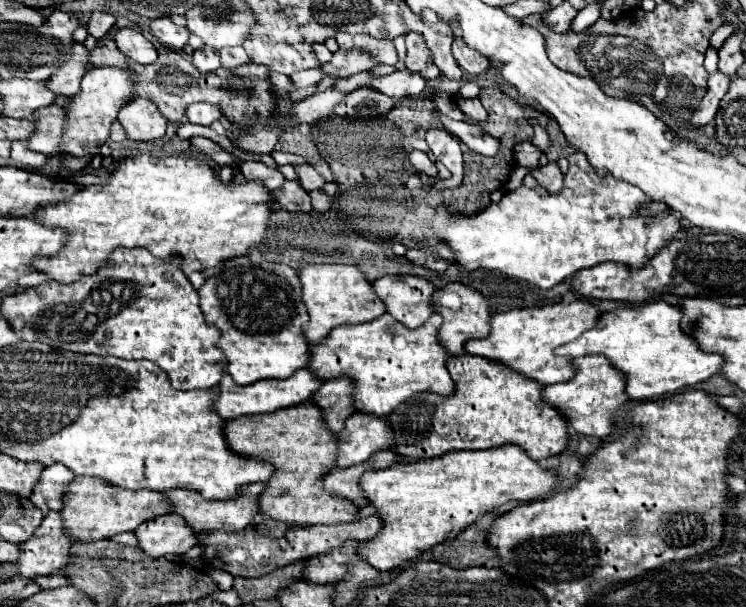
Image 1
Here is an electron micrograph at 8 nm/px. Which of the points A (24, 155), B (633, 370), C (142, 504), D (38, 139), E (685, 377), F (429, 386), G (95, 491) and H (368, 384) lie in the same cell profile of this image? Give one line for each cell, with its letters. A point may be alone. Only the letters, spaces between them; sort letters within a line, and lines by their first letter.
A
B E
C G
D
F H

